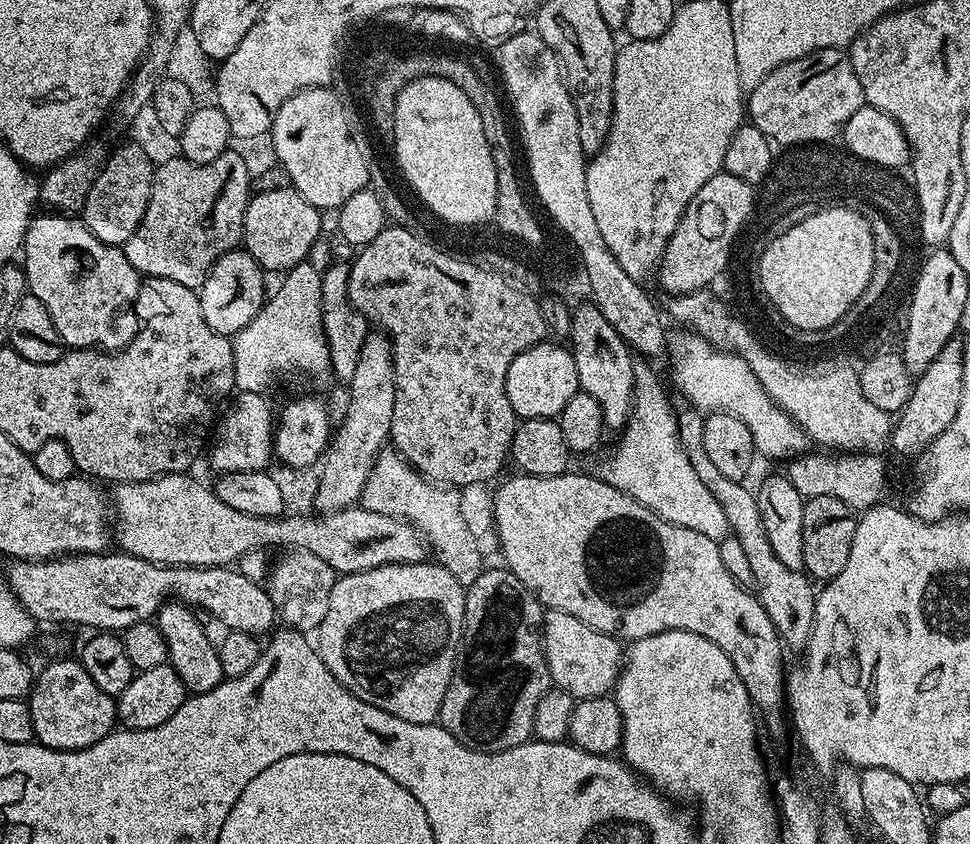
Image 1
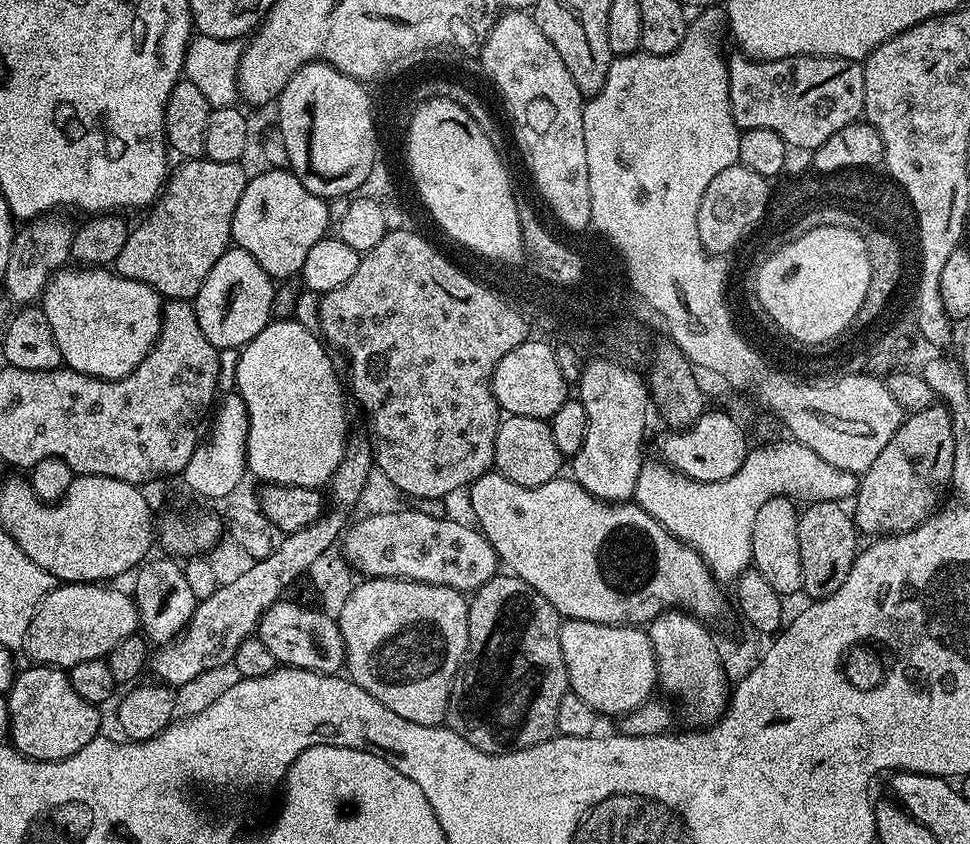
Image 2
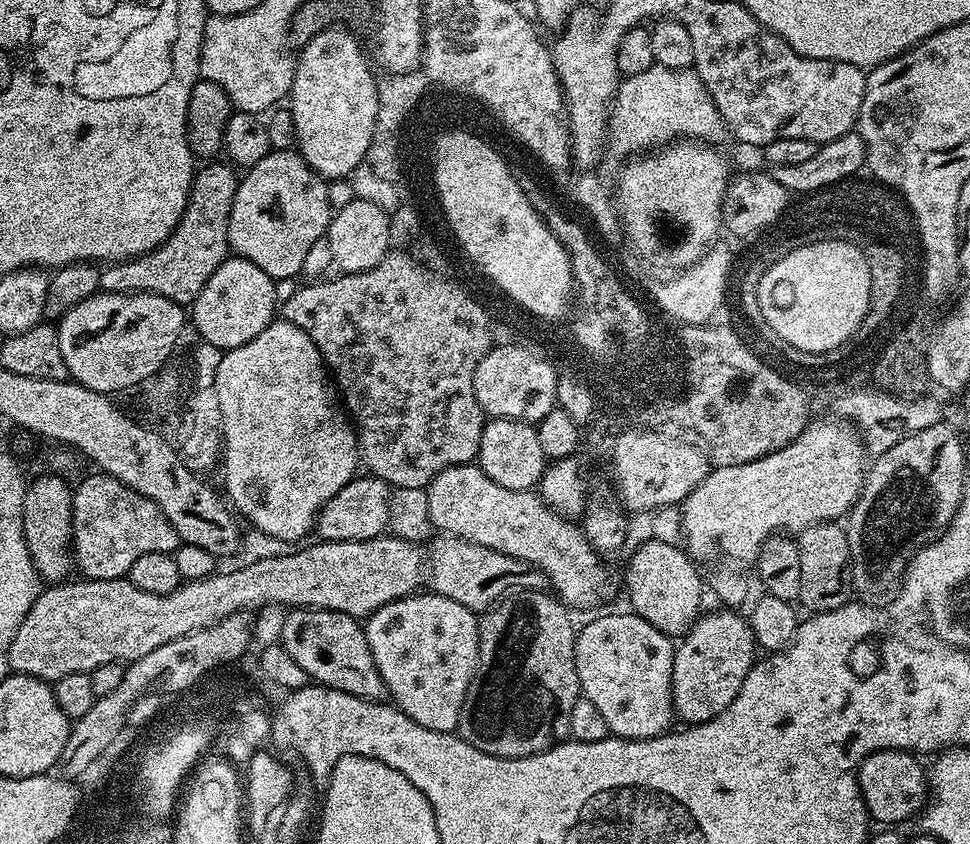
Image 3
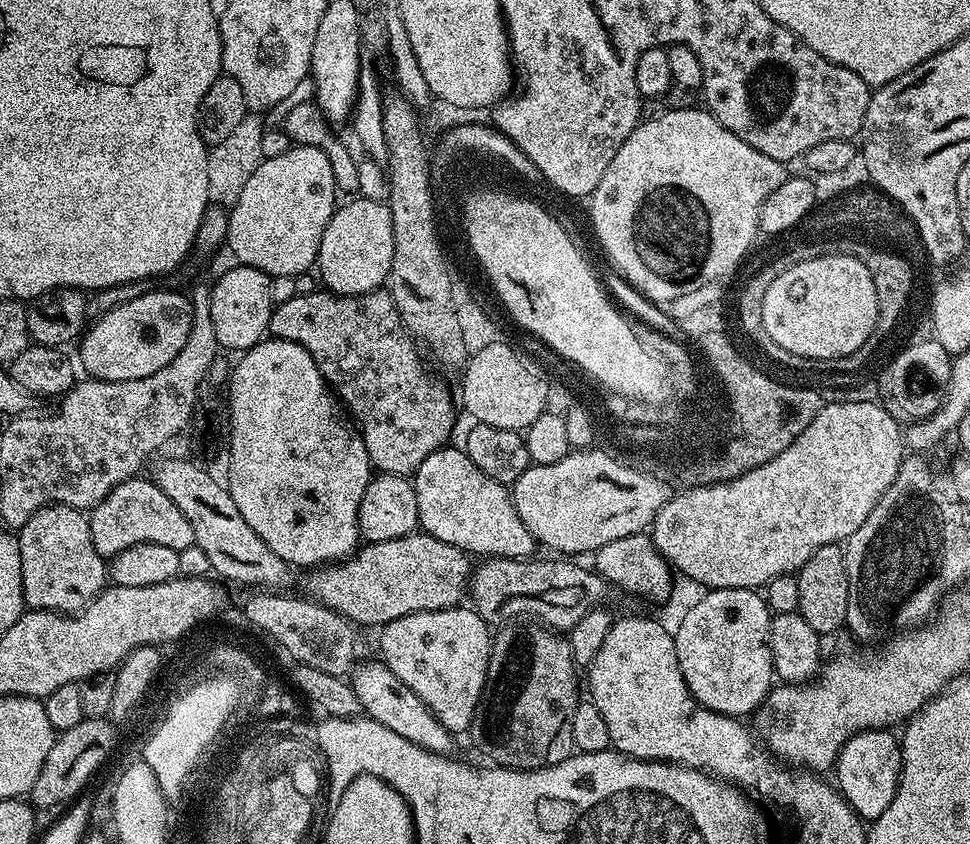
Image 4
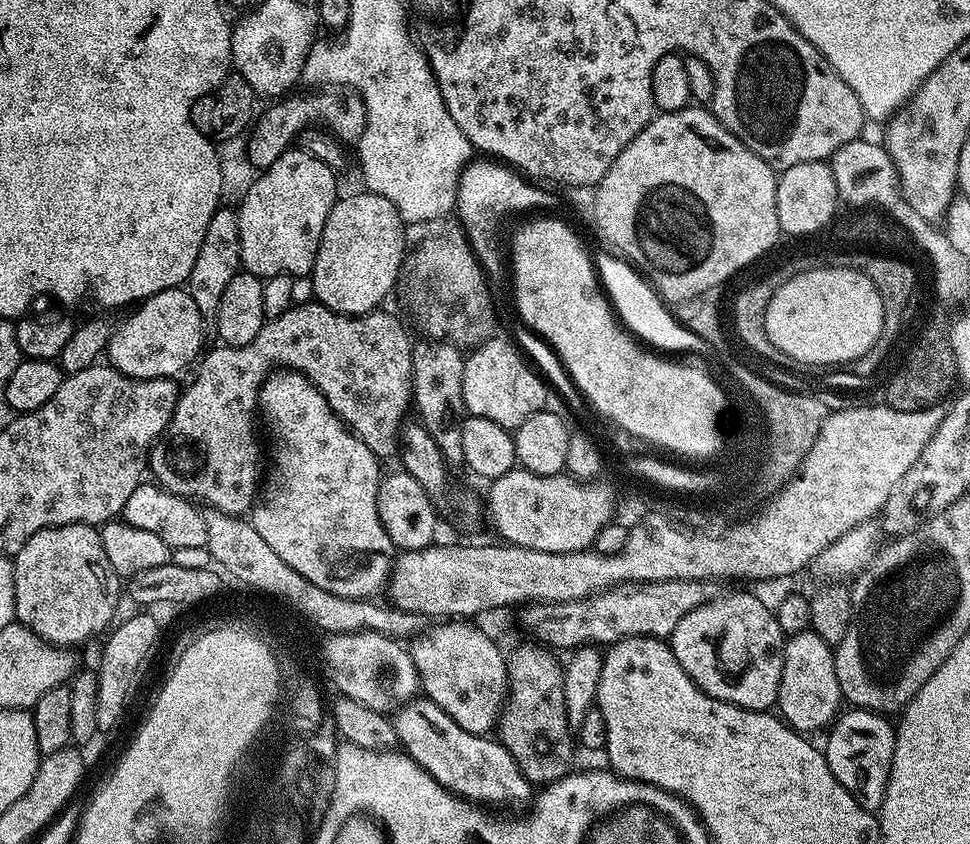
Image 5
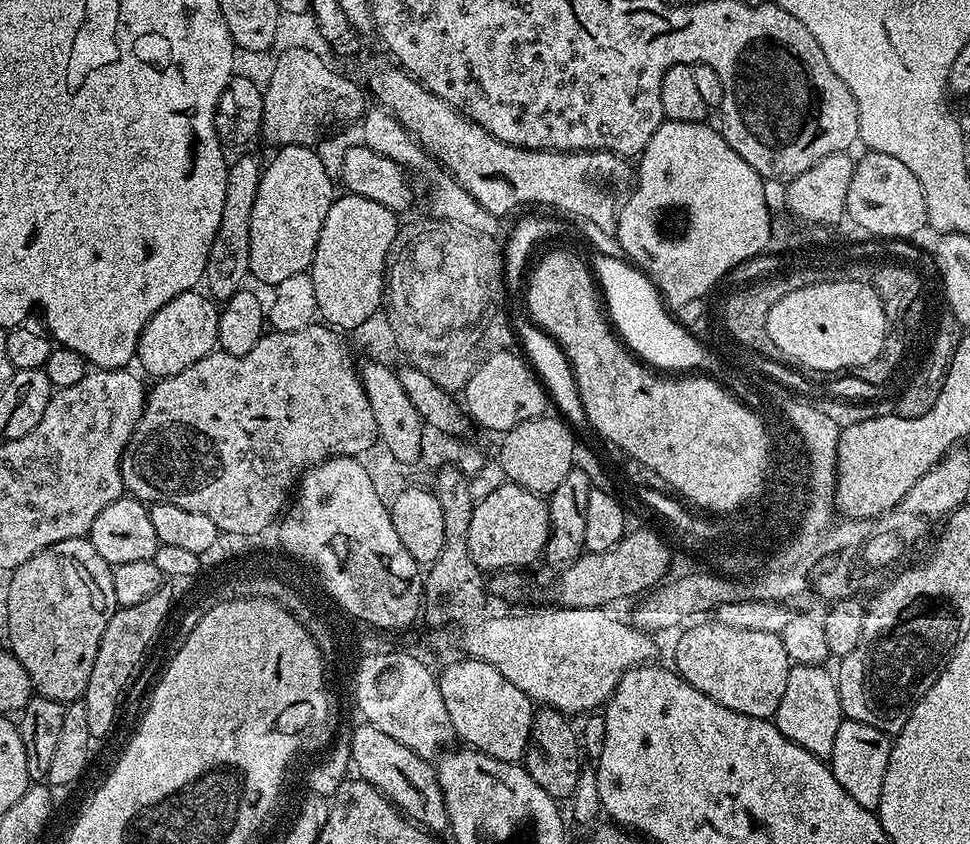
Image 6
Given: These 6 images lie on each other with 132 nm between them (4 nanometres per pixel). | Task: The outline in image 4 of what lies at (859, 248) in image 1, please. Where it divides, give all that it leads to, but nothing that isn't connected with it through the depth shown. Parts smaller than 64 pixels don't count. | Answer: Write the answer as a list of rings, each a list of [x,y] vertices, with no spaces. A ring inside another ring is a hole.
[[[859,255],[818,256],[810,258],[808,261],[800,261],[782,270],[782,274],[778,274],[778,278],[774,278],[774,282],[768,284],[765,296],[760,298],[760,313],[762,314],[763,335],[773,339],[778,346],[782,346],[785,354],[789,357],[791,355],[805,356],[808,360],[825,362],[828,359],[840,359],[860,351],[860,347],[870,338],[871,331],[874,330],[874,326],[878,322],[878,294],[874,290],[874,281],[870,278],[870,270],[866,270],[863,259]]]

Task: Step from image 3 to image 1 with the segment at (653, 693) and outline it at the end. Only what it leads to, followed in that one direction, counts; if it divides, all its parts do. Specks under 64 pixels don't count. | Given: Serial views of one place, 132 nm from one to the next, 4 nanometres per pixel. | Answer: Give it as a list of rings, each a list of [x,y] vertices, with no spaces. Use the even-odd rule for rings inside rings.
[[[549,611],[542,625],[542,643],[555,687],[566,690],[576,700],[603,696],[615,689],[622,667],[621,641],[586,626],[586,622],[578,622],[574,614]]]

